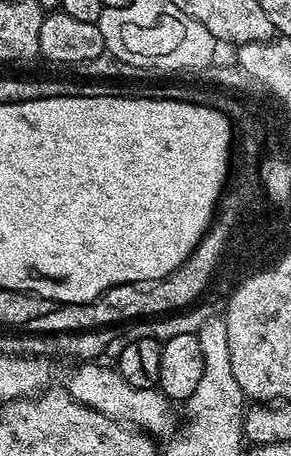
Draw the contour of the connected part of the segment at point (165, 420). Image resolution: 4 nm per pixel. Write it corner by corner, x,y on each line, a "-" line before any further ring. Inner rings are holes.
84,362
75,365
71,369
75,370
71,372
70,379
64,382
65,389
70,391
76,401
91,406
93,410
107,414
118,422
127,423
158,440
161,440
165,434
173,435
175,433
175,407
161,390
136,388
132,384
128,384
128,380
124,380
124,376
120,376
117,369
110,367
109,370
108,367
97,366
94,362

